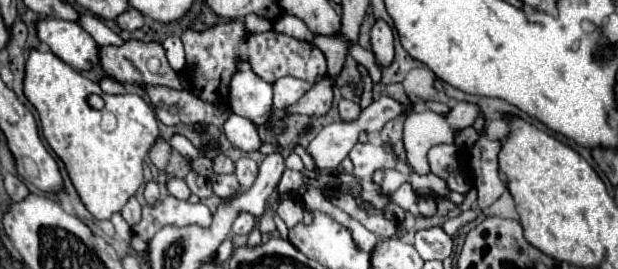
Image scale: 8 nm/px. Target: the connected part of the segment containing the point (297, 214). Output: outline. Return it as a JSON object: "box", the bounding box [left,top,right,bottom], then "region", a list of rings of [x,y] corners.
{"box":[277,198,305,228],"region":[[[283,198],[279,202],[279,208],[277,208],[277,214],[287,224],[287,228],[297,226],[303,220],[303,212],[305,212],[305,208],[295,198]]]}

